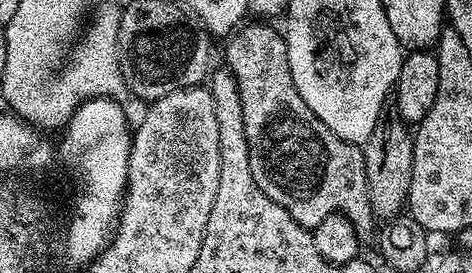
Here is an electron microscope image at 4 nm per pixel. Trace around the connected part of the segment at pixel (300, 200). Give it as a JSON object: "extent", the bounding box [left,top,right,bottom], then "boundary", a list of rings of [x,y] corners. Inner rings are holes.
{"extent":[225,20,376,240],"boundary":[[[262,20],[243,25],[229,39],[226,46],[225,65],[236,76],[236,84],[240,88],[240,104],[244,108],[244,132],[248,136],[248,156],[252,164],[252,180],[296,224],[313,228],[320,220],[328,220],[333,214],[343,214],[354,226],[359,239],[366,240],[370,233],[373,235],[376,215],[368,200],[368,180],[366,179],[366,156],[361,145],[344,140],[304,104],[304,96],[296,92],[296,84],[292,80],[292,68],[288,68],[288,48],[286,39],[278,34]]]}

